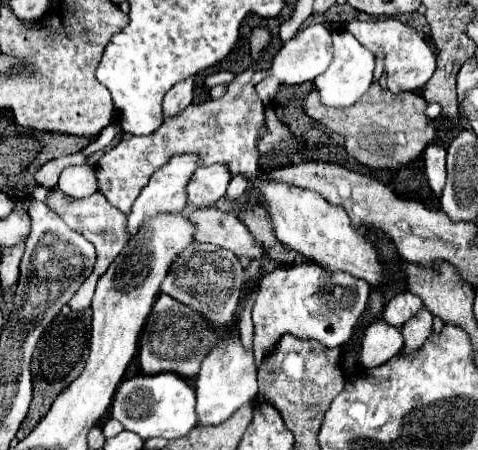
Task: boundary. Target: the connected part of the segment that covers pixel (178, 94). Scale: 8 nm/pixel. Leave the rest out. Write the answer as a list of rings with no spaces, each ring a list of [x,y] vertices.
[[[194,76],[180,80],[174,88],[170,88],[164,96],[164,118],[176,116],[186,106],[192,104],[194,98]]]

